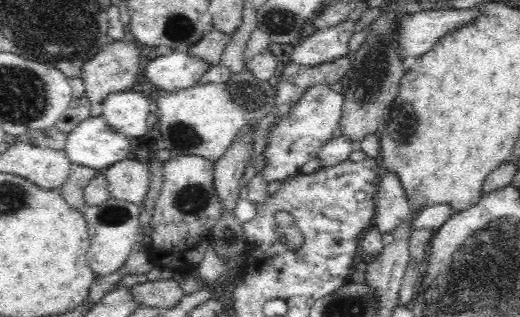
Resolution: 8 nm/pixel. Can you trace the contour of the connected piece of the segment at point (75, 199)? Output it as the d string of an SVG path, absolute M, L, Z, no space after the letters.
M72 163L69 177L65 183L59 187L63 199L69 207L77 210L84 209L84 191L89 182L99 174L103 174L105 169L86 168L82 165Z

